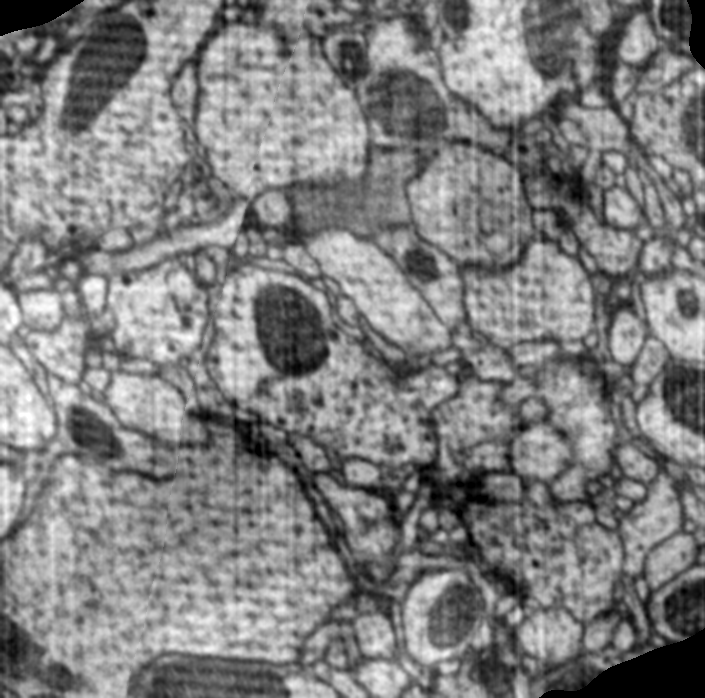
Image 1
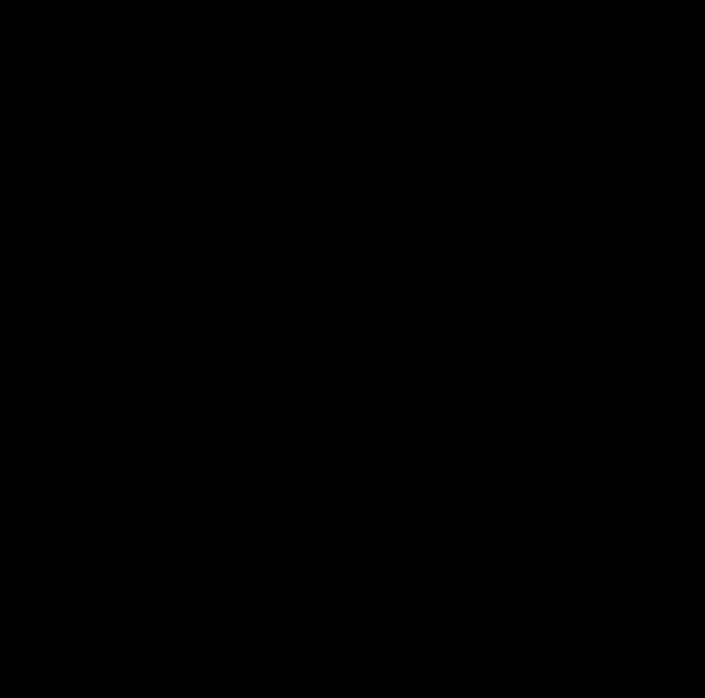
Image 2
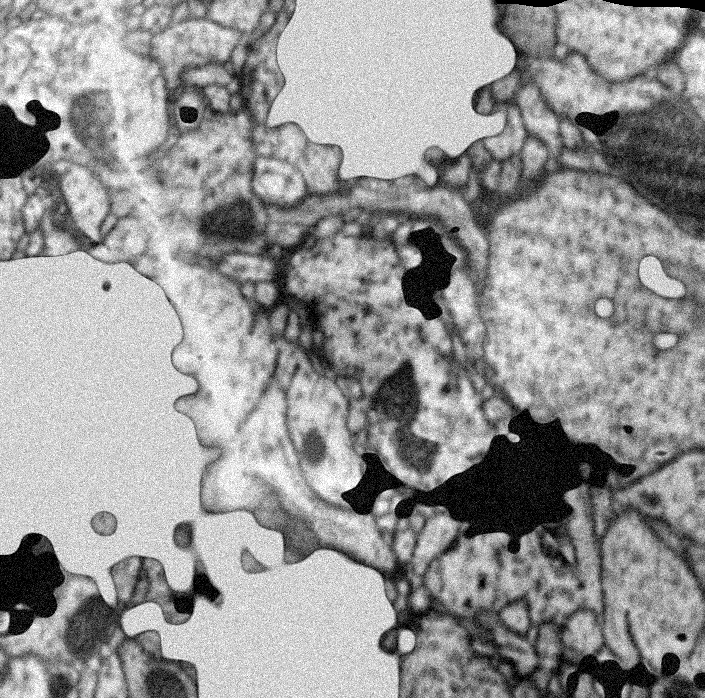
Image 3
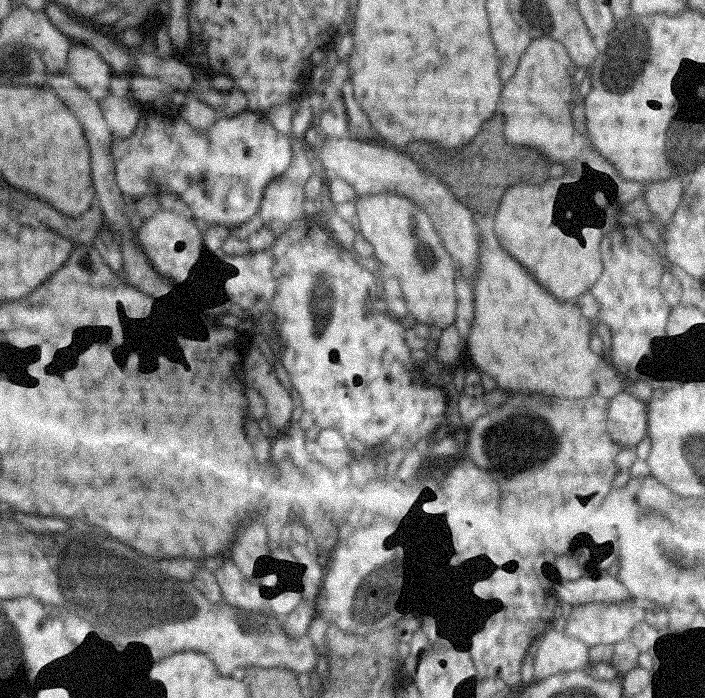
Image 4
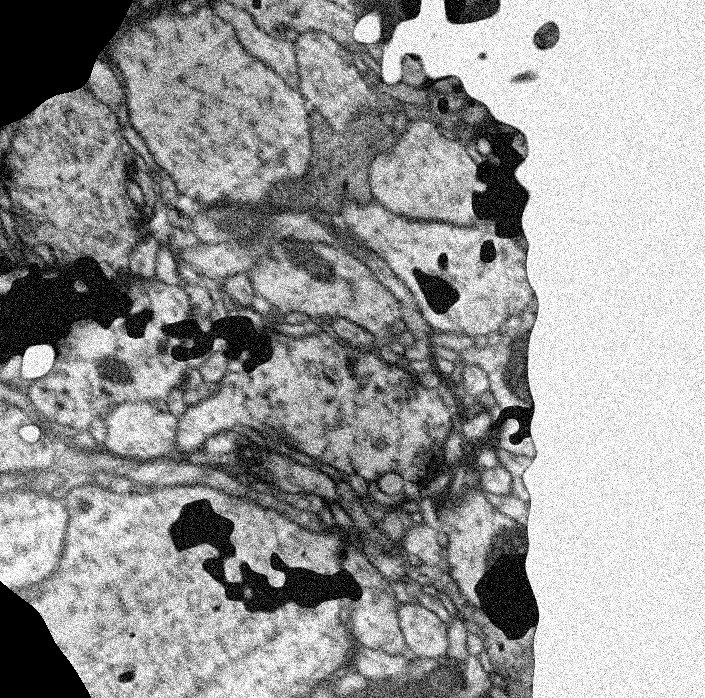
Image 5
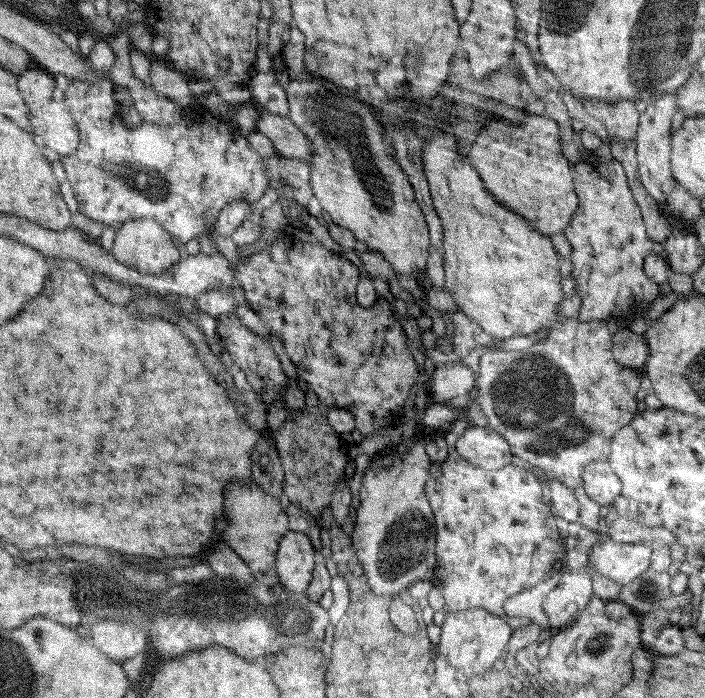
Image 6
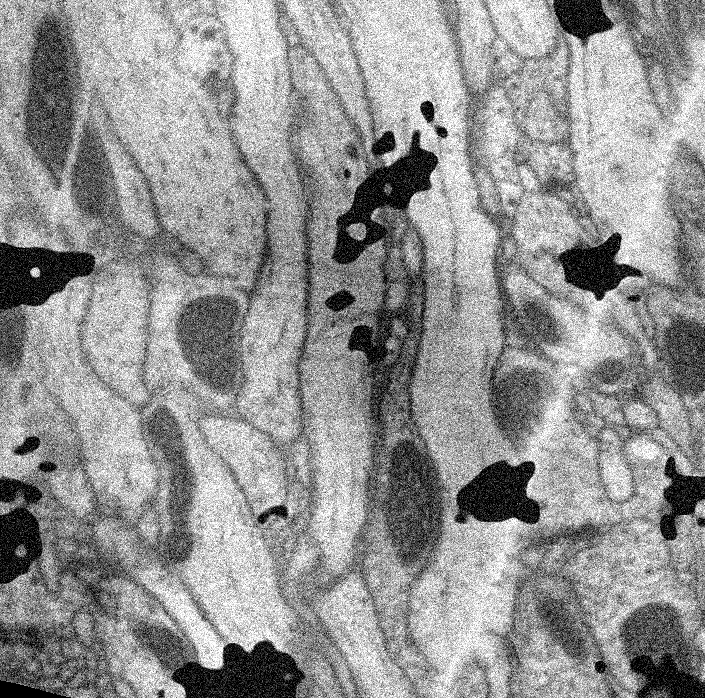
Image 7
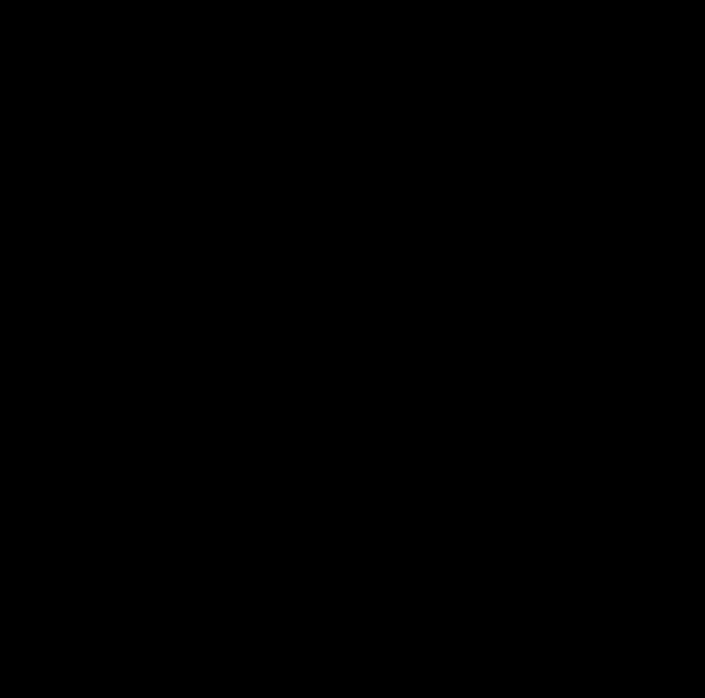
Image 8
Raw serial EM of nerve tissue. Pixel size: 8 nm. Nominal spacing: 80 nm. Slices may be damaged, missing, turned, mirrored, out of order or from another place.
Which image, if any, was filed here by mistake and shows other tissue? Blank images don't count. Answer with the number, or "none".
7

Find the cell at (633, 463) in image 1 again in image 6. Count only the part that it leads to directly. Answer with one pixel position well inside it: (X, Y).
(602, 485)

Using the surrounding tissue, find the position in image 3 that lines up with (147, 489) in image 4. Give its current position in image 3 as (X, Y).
(621, 250)

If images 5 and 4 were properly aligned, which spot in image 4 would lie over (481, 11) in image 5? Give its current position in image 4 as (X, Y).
(699, 130)

